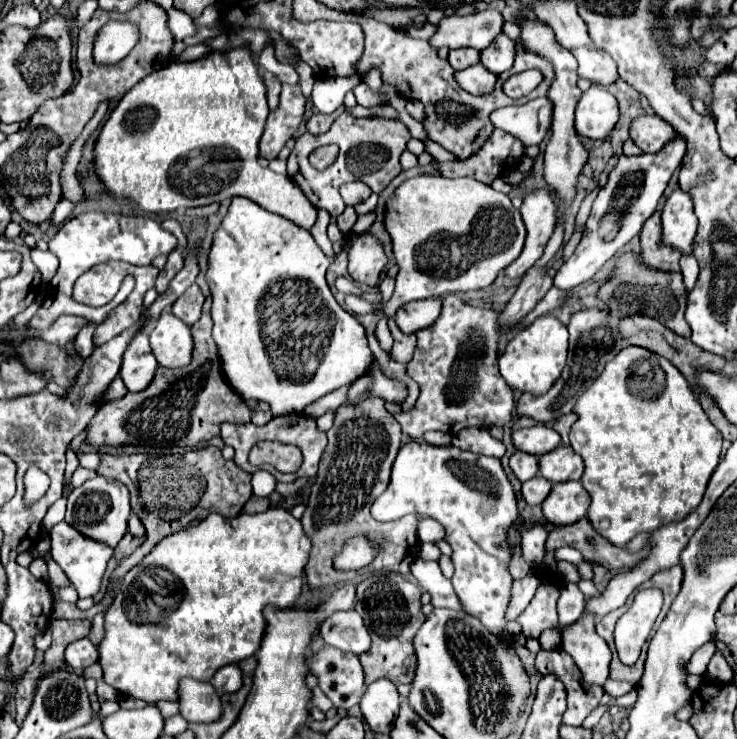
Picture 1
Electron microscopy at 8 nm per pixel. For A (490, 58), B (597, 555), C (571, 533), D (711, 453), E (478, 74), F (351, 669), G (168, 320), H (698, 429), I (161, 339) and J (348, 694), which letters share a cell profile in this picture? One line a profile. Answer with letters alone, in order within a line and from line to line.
A
B C
D H
E
F J
G I

